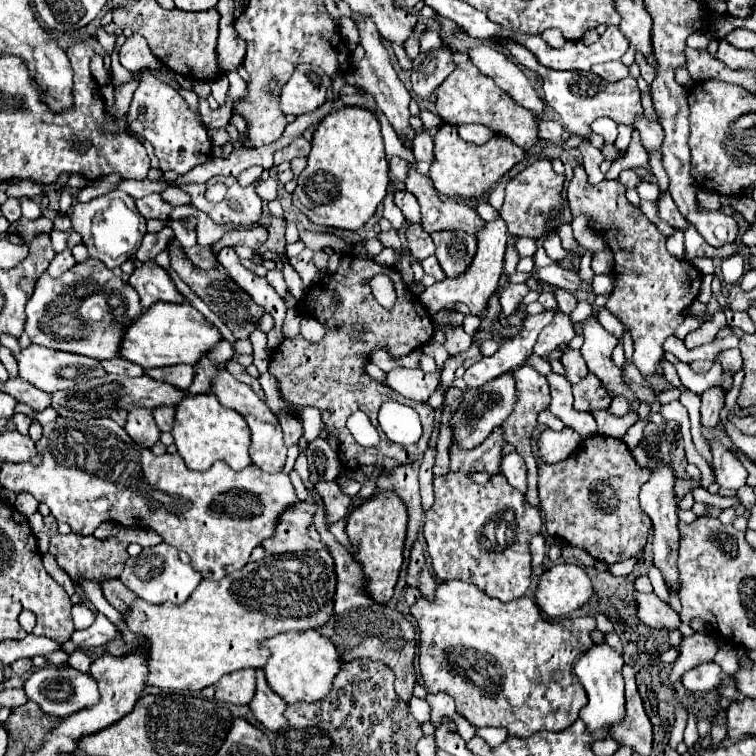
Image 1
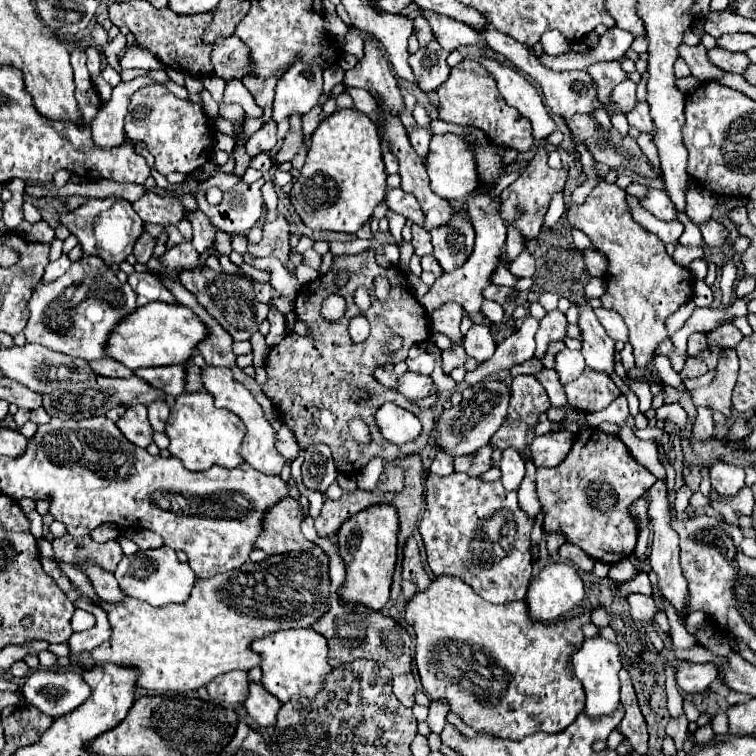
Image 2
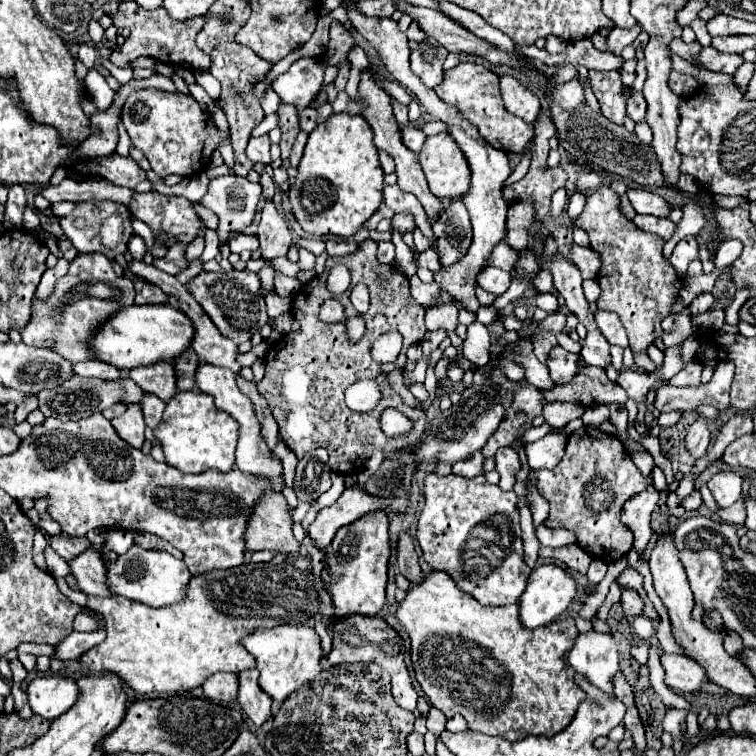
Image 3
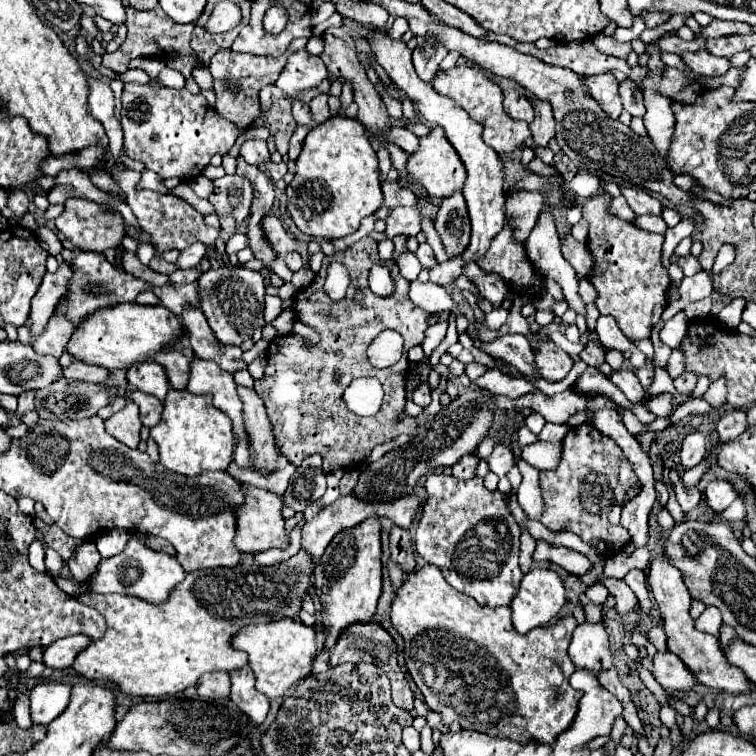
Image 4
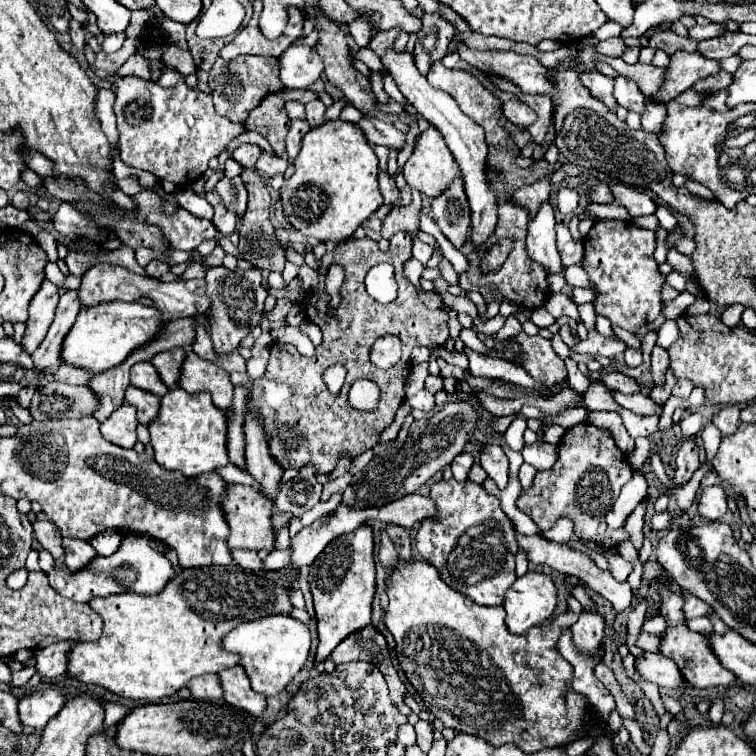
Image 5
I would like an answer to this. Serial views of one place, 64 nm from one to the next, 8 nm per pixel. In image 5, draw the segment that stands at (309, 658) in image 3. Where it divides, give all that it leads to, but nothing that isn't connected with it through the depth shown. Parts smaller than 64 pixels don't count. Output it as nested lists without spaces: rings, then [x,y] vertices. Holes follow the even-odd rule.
[[[286,614],[264,616],[264,618],[238,624],[234,630],[230,630],[230,634],[226,634],[226,638],[222,640],[222,646],[224,650],[240,656],[240,666],[248,674],[252,690],[264,696],[274,696],[274,694],[280,694],[284,686],[304,666],[310,652],[310,632],[306,624]]]

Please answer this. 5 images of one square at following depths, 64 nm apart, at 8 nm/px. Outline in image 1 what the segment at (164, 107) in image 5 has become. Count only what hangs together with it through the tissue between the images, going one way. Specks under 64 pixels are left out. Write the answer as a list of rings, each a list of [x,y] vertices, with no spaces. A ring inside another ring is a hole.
[[[142,74],[142,82],[134,92],[130,112],[128,112],[128,128],[134,136],[146,138],[154,146],[154,154],[160,162],[160,170],[176,170],[178,174],[186,174],[194,166],[208,160],[212,142],[206,134],[206,126],[200,116],[190,110],[186,100],[168,84],[156,80],[152,74]]]

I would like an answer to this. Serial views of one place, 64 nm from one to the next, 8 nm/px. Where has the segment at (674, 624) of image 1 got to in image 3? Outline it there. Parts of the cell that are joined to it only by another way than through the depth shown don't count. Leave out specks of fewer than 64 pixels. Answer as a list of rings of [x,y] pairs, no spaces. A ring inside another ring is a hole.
[[[622,588],[620,604],[622,604],[622,610],[624,610],[626,616],[640,616],[642,608],[644,608],[638,592],[634,592],[632,588]]]

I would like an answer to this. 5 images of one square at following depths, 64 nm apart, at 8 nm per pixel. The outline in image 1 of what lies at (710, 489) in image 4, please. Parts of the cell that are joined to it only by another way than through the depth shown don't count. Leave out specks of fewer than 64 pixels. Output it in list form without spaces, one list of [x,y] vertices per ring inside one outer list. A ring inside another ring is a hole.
[[[712,442],[712,470],[714,470],[714,480],[720,488],[728,490],[738,490],[746,484],[748,472],[742,466],[742,462],[726,448],[722,448],[720,442]]]

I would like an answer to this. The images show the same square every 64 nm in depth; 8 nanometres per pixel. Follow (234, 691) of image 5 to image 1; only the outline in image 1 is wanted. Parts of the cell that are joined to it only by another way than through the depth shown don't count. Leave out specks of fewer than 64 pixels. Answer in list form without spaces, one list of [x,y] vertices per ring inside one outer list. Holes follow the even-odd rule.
[[[262,668],[256,670],[256,692],[248,706],[250,706],[252,714],[256,716],[256,720],[272,732],[278,732],[286,724],[286,718],[282,716],[286,702],[270,690]]]

